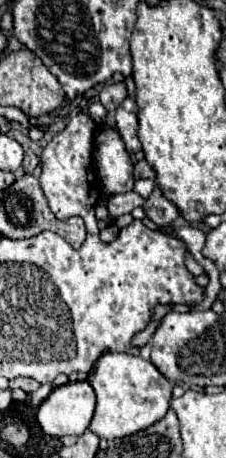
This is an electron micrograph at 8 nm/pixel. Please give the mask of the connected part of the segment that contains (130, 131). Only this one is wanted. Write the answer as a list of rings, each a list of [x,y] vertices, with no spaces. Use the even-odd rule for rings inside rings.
[[[126,98],[118,110],[116,110],[116,128],[126,144],[126,150],[128,152],[136,152],[140,150],[140,140],[138,140],[138,118],[136,118],[136,102],[132,98]]]

